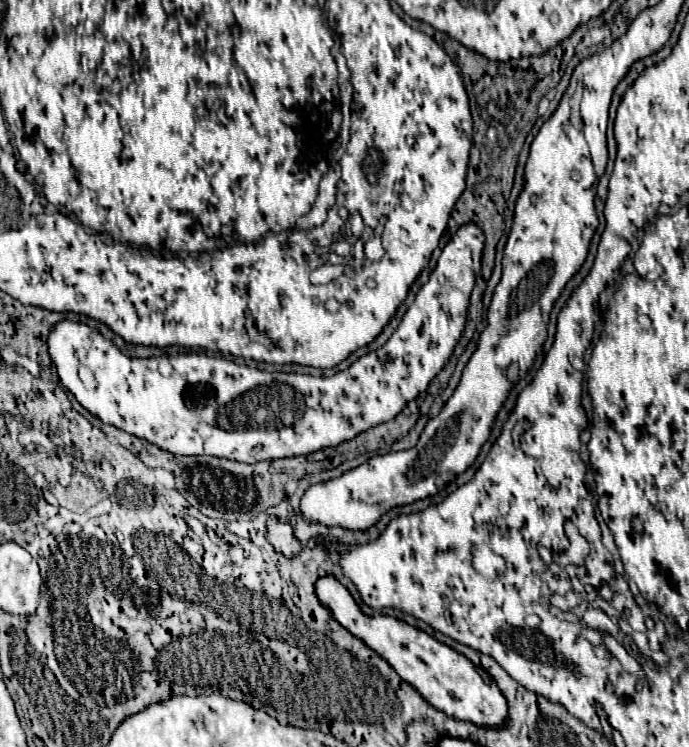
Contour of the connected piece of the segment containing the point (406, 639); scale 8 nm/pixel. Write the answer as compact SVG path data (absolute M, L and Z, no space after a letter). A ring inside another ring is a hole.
M323 577L317 581L317 597L323 605L331 609L333 617L345 629L349 629L355 637L363 639L367 647L379 653L401 675L403 681L413 685L425 697L425 701L429 701L439 711L481 727L501 727L509 719L507 701L499 687L495 683L487 685L479 673L479 667L465 655L457 653L445 643L439 643L425 631L407 625L405 621L397 621L387 615L363 615L351 593L335 577Z

